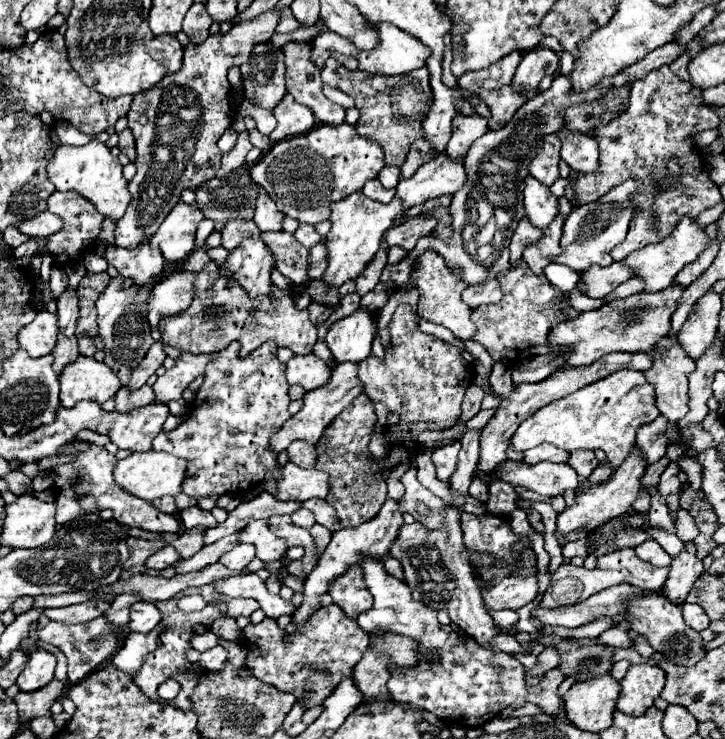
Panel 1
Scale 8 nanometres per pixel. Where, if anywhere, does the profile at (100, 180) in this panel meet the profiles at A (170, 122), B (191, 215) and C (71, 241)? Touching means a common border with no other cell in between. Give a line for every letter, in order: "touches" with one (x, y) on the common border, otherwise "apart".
A: touches (129, 203)
B: apart
C: touches (83, 198)

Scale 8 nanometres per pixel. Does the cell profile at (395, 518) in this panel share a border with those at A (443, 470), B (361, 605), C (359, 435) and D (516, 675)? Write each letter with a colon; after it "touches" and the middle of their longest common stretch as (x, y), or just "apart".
A: apart
B: touches (340, 574)
C: touches (368, 520)
D: touches (369, 557)

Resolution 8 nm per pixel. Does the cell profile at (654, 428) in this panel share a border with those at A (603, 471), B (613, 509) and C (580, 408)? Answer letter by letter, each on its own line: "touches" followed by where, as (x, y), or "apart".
A: apart
B: touches (642, 453)
C: touches (642, 426)

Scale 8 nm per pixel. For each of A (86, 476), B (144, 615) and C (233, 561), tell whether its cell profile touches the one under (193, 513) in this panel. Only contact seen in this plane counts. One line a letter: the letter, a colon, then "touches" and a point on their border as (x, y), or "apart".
A: touches (180, 521)
B: apart
C: apart

